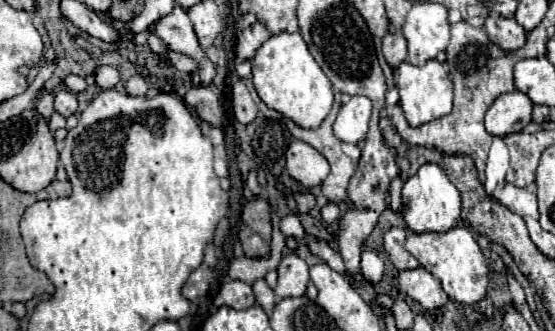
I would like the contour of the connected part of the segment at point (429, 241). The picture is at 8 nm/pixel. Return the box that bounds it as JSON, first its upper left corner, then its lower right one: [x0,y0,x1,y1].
[405,228,489,304]

